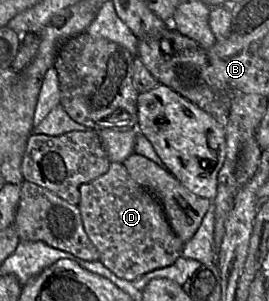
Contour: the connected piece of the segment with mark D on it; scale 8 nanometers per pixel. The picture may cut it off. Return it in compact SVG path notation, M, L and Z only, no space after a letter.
M111 161L109 170L79 188L80 201L77 204L84 229L95 245L98 261L112 271L117 277L125 280L136 280L156 269L168 267L182 256L184 241L170 227L159 201L151 192L140 186L127 172L121 163Z

